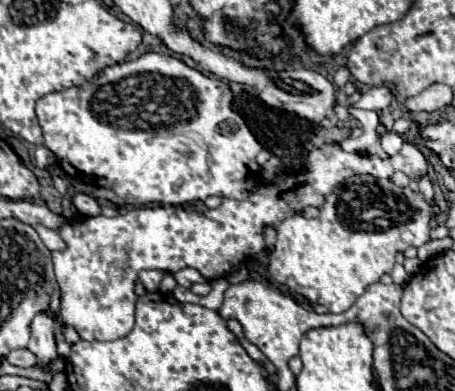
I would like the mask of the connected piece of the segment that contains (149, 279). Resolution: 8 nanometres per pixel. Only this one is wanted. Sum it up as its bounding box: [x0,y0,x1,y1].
[139,270,164,292]

